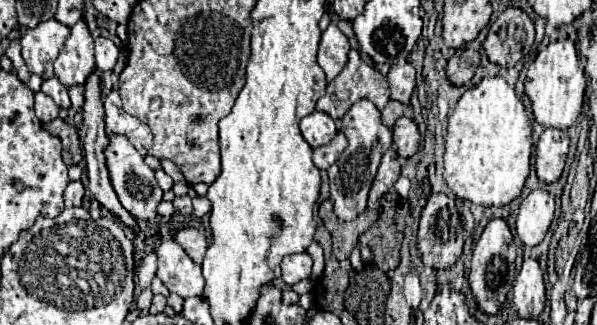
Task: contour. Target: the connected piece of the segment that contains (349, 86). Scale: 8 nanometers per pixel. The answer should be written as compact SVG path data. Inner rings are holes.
M350 50L350 60L348 60L348 64L346 64L346 70L342 70L342 72L338 74L338 78L334 78L334 80L328 84L326 94L316 102L316 110L318 110L318 112L326 112L328 116L332 116L332 118L336 120L336 118L342 118L342 116L350 110L350 106L352 106L354 102L362 100L362 98L370 100L378 110L384 110L386 102L390 100L390 86L388 86L386 76L382 76L378 70L370 68L368 64L364 64L364 62L360 60L360 54L358 54L356 50Z

